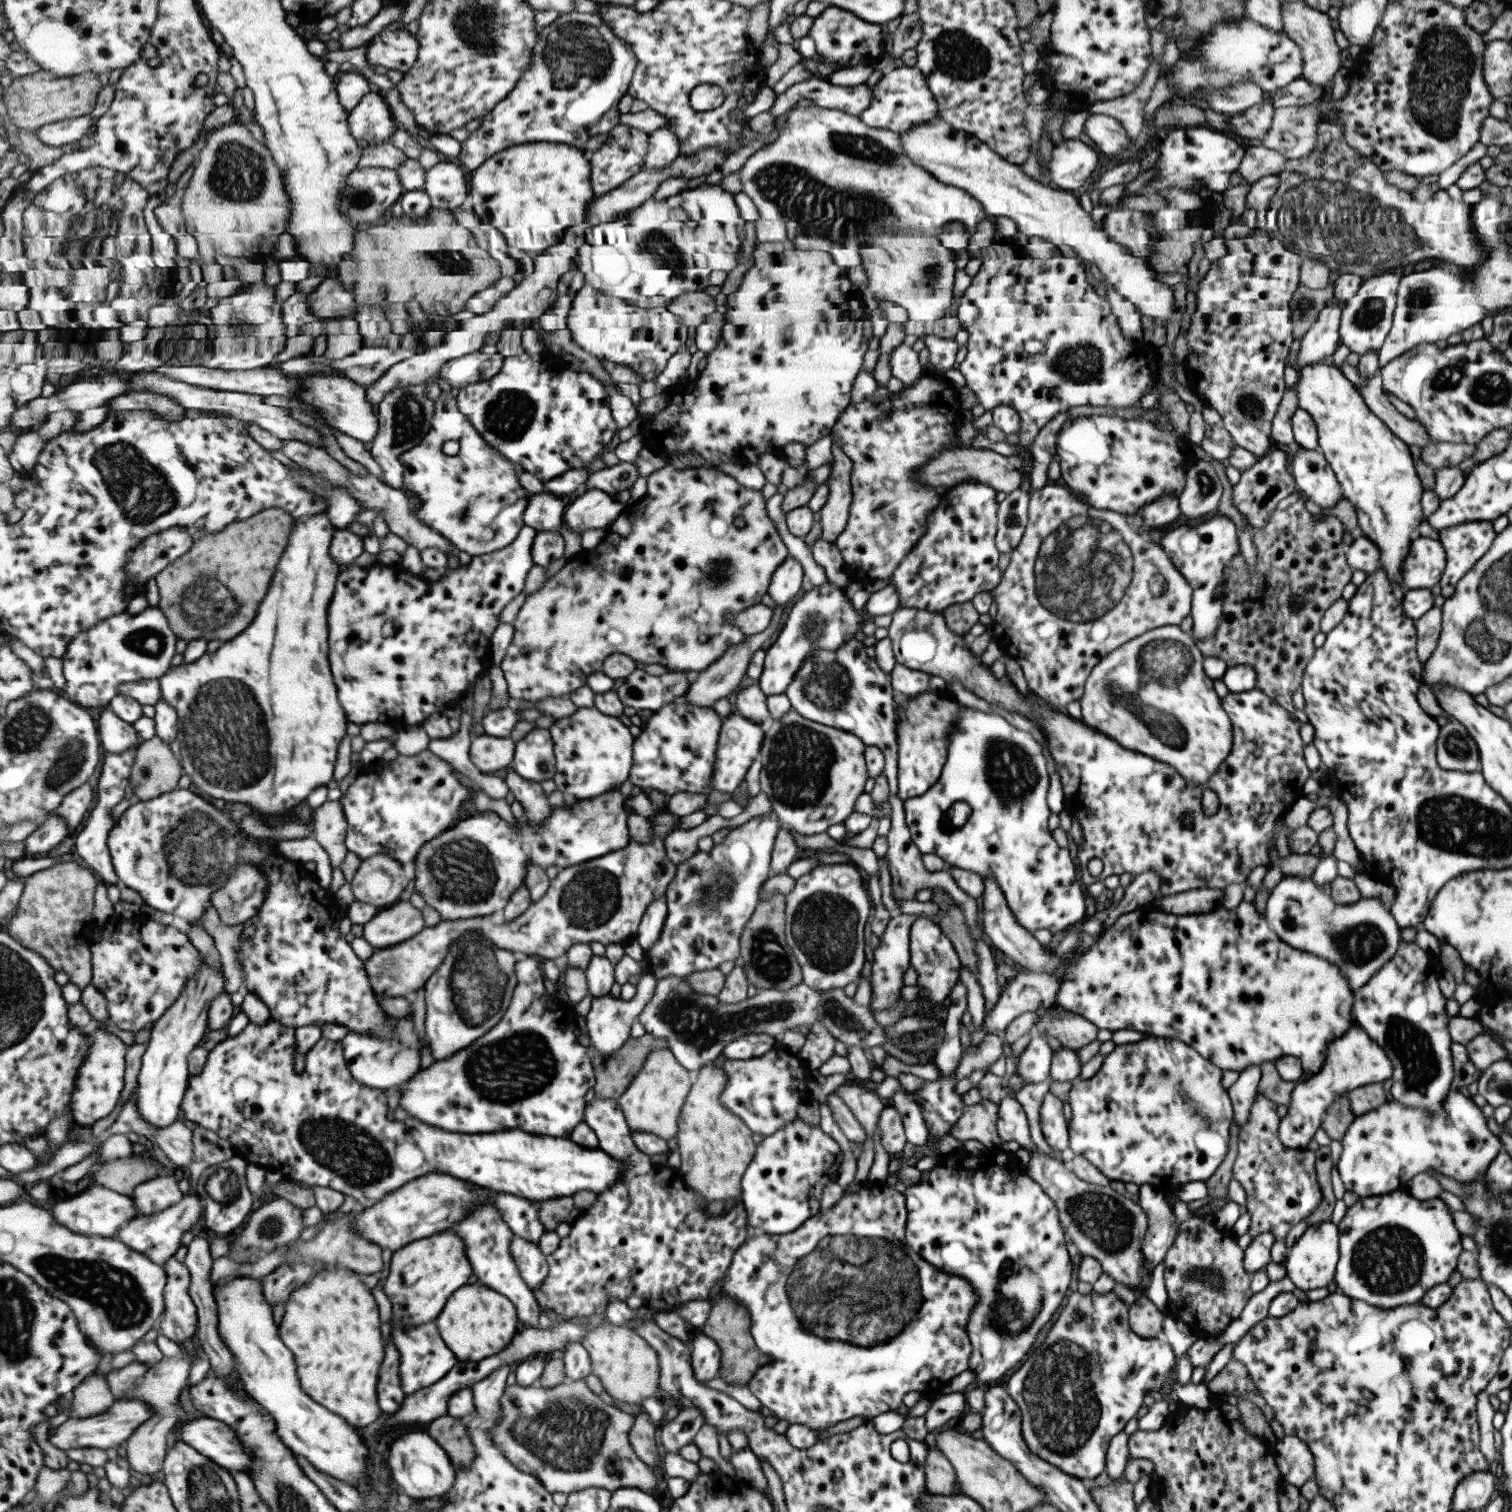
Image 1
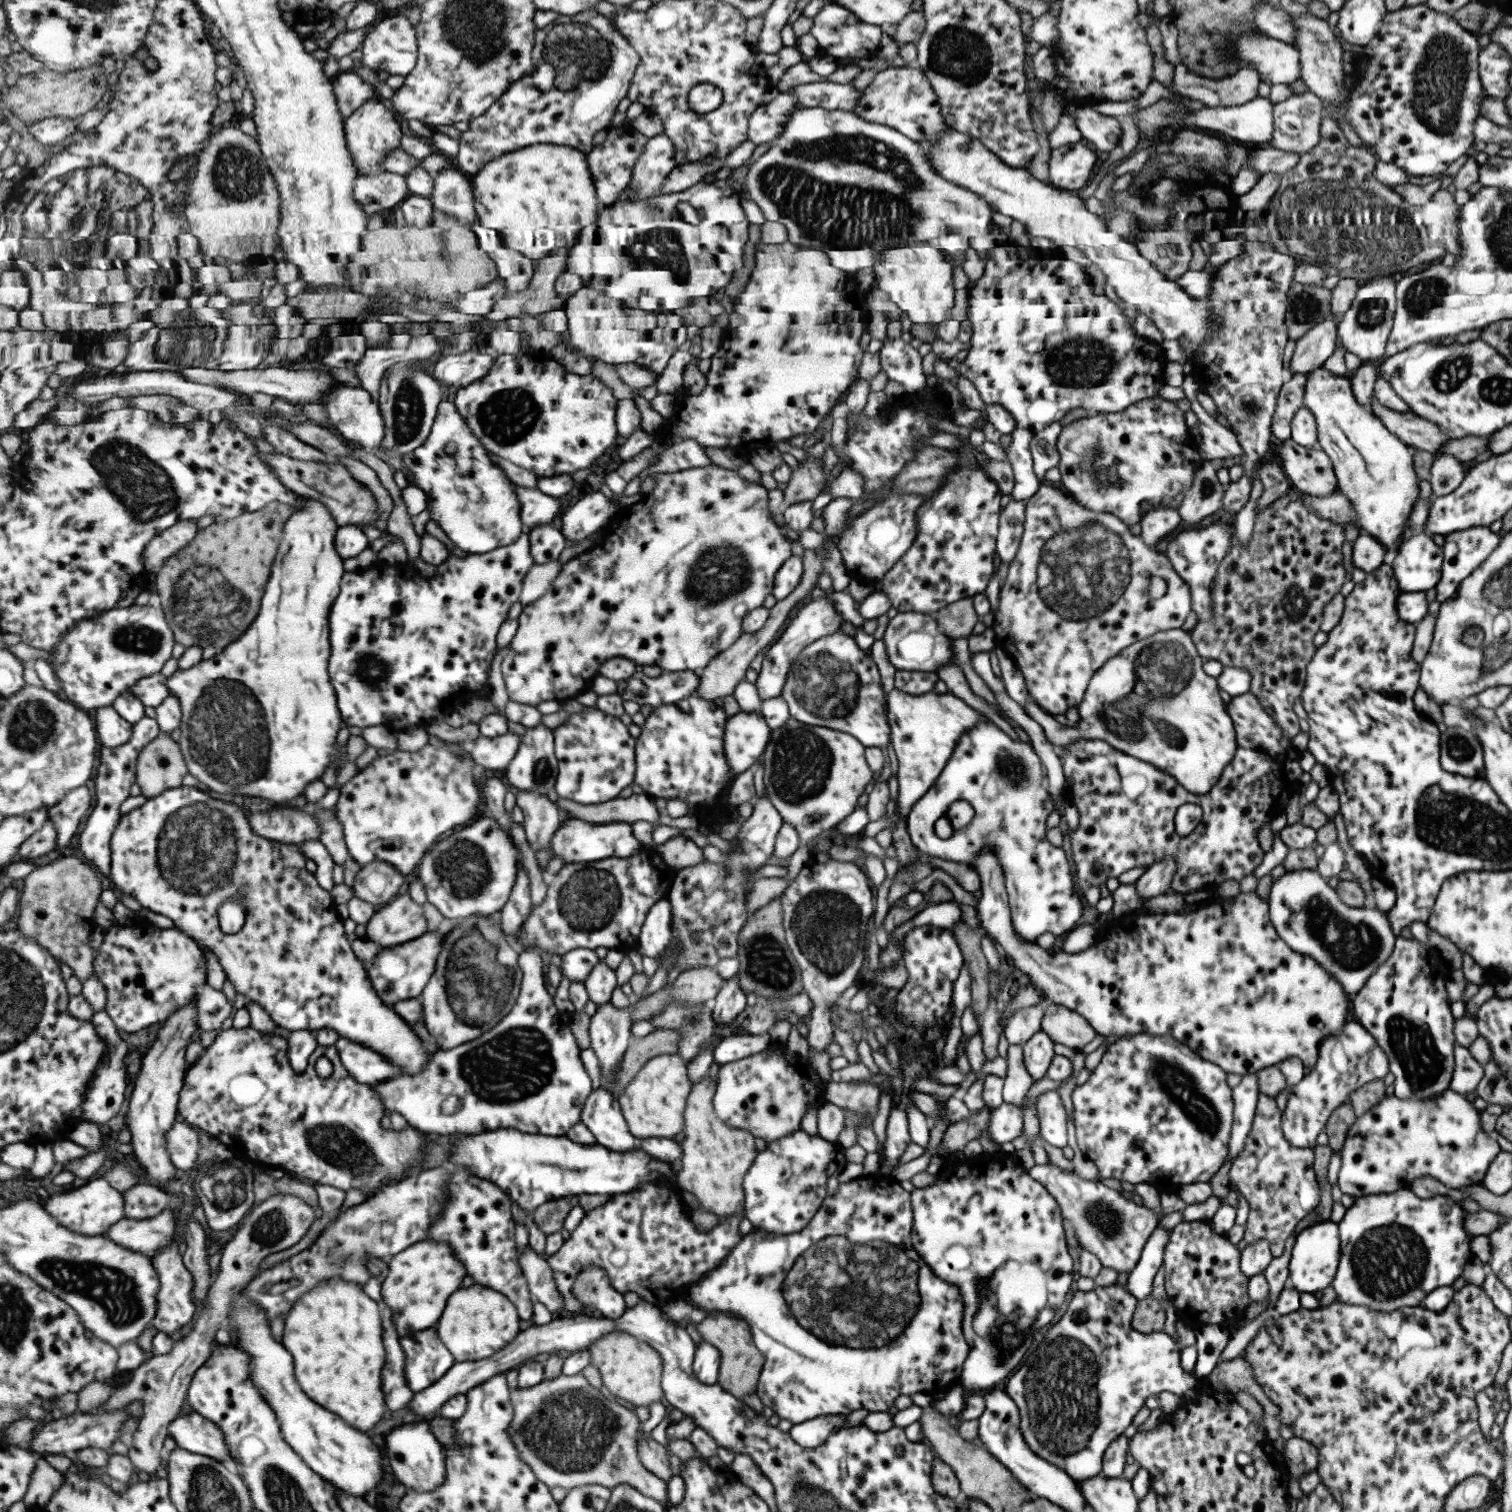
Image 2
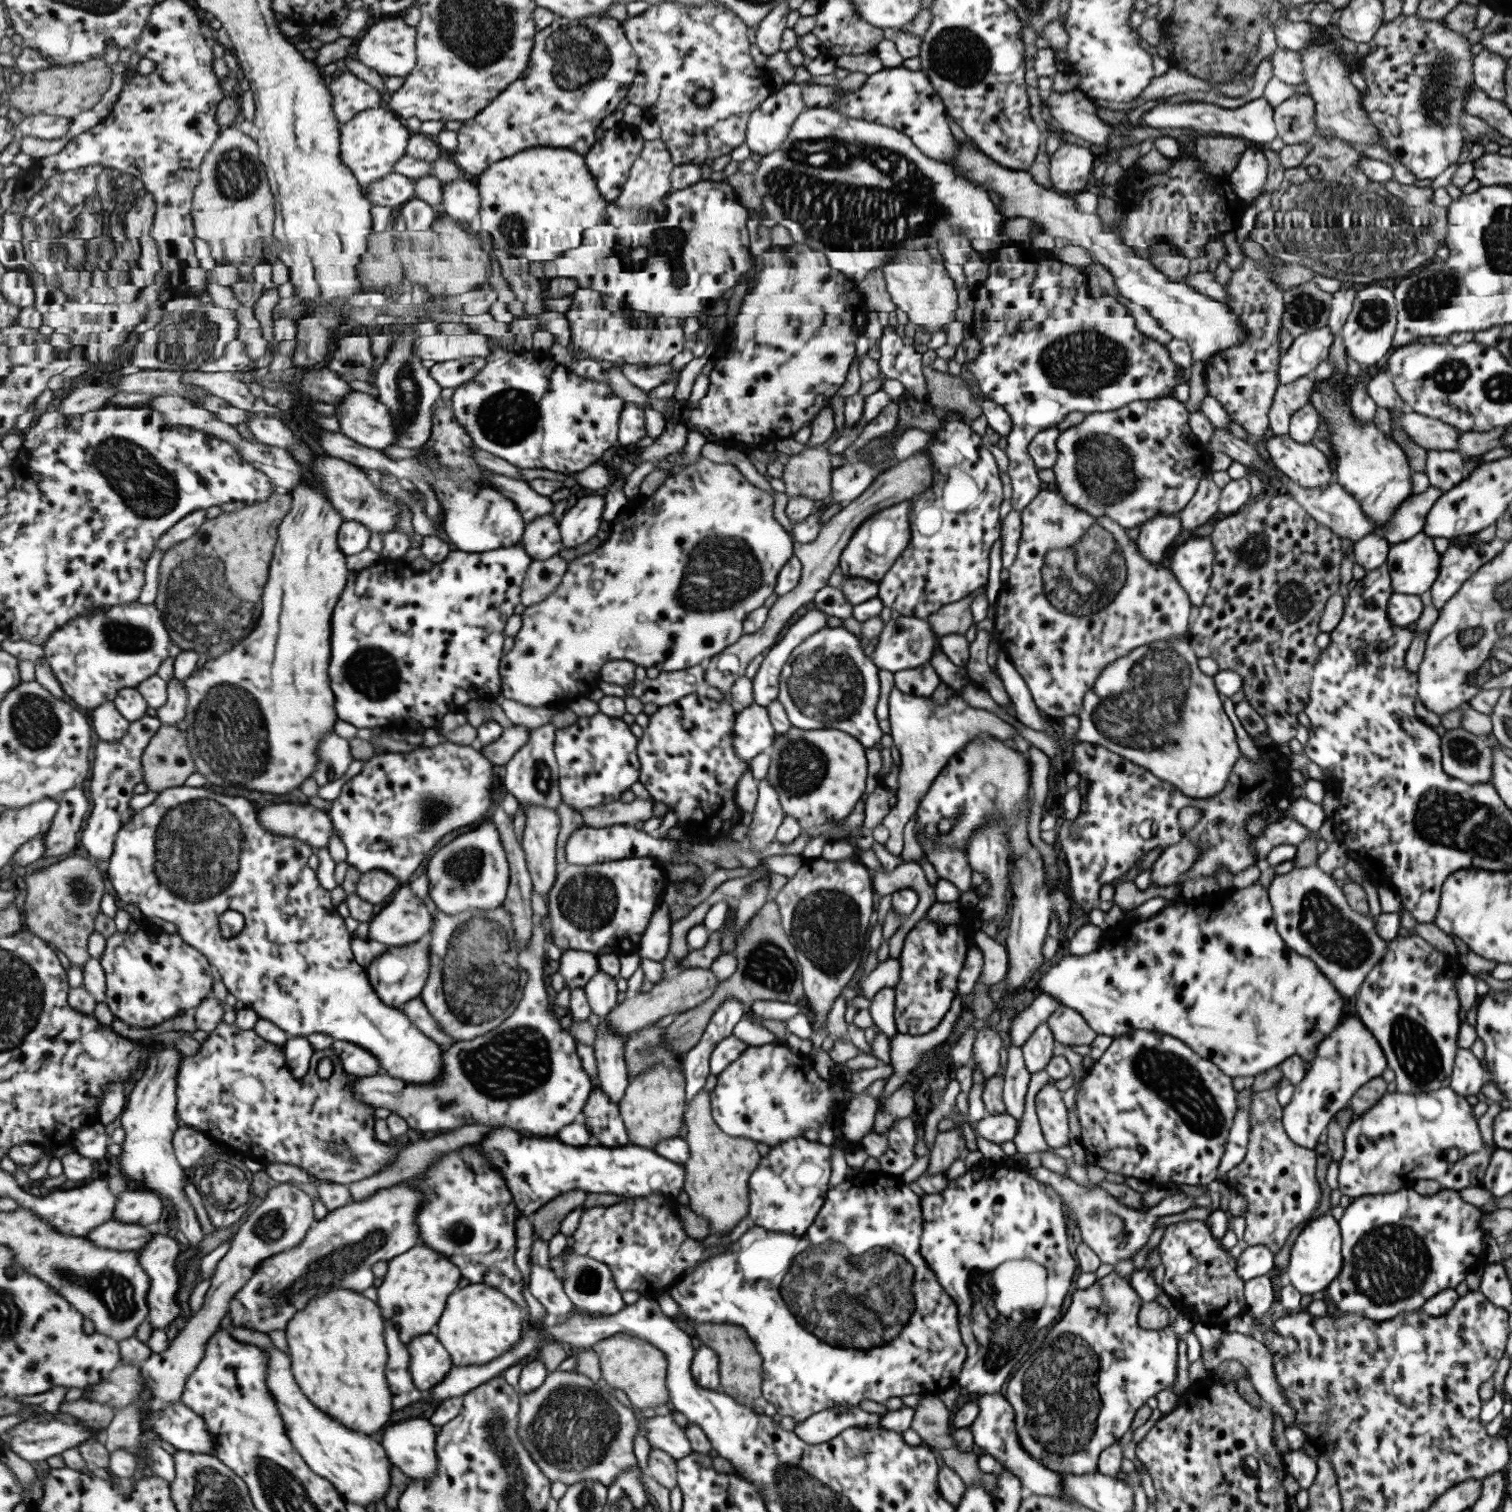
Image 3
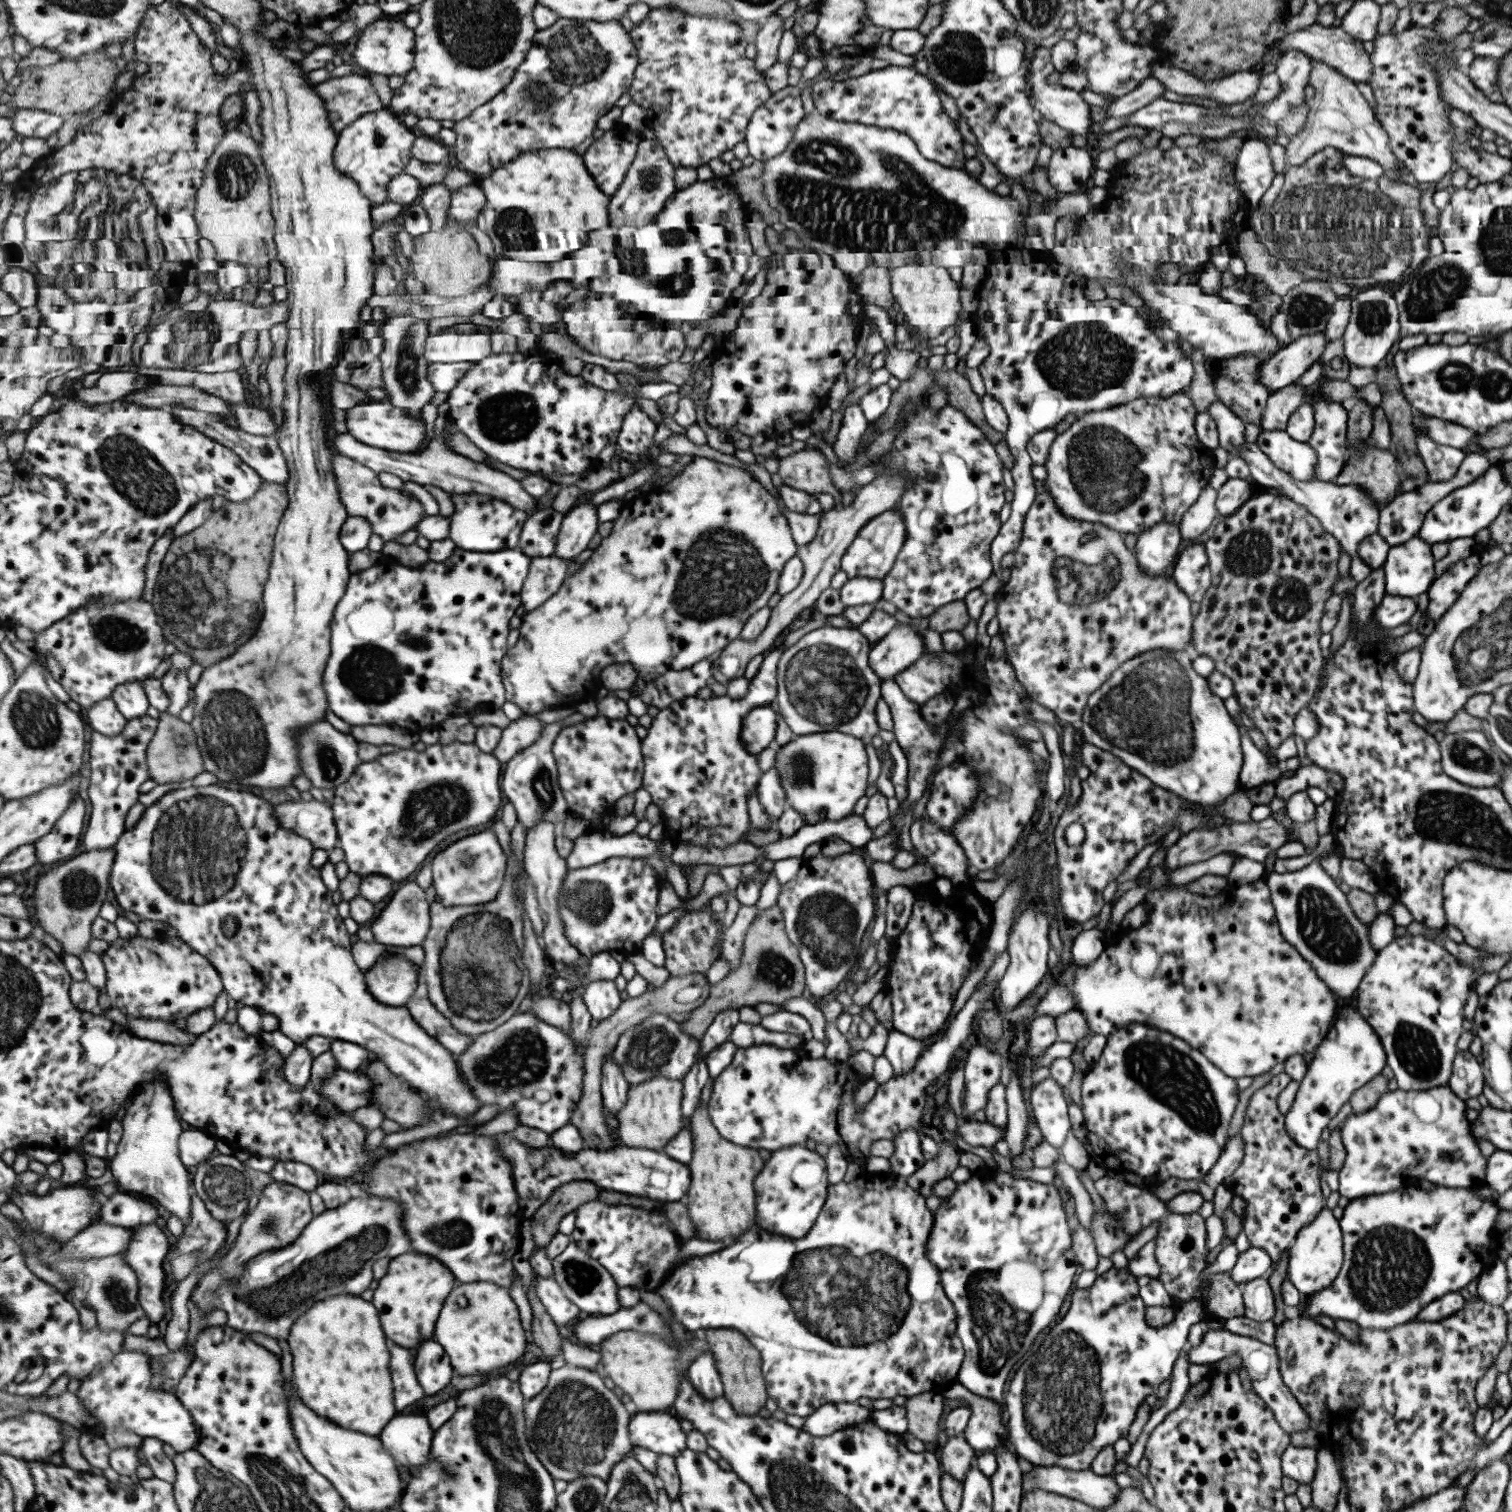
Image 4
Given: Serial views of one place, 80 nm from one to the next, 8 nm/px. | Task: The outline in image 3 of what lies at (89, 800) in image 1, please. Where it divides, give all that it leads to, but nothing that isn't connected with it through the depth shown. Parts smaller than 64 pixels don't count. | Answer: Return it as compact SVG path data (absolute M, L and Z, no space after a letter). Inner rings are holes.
M80 787L59 797L59 812L46 836L45 857L69 854L77 844L77 834L83 830L89 814L89 798Z

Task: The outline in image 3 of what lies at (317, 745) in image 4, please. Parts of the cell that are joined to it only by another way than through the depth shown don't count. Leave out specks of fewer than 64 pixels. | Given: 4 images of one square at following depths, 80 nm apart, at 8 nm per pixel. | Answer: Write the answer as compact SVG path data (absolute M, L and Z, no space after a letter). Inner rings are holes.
M328 732L319 742L319 765L315 769L314 776L319 786L331 784L341 780L349 766L356 761L351 753L351 742L335 732Z

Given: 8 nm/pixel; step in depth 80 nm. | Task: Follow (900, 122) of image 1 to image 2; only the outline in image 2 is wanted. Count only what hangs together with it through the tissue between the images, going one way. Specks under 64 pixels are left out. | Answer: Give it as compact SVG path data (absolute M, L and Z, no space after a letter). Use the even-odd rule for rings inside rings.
M914 65L901 68L889 66L885 70L879 71L861 92L862 97L858 100L851 113L873 124L882 124L893 128L893 130L909 137L909 140L913 140L916 143L936 143L942 135L942 130L947 128L943 122L943 117L940 115L936 94L931 90L930 82L922 73L922 70Z

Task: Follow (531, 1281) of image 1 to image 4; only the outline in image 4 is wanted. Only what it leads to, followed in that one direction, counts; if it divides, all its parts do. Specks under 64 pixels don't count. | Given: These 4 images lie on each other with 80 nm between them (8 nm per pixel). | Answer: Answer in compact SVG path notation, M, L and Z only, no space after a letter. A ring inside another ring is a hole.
M537 1275L535 1289L537 1289L537 1296L541 1298L541 1302L547 1307L557 1326L571 1330L574 1324L581 1320L575 1316L579 1316L582 1310L565 1295L555 1278L543 1278Z

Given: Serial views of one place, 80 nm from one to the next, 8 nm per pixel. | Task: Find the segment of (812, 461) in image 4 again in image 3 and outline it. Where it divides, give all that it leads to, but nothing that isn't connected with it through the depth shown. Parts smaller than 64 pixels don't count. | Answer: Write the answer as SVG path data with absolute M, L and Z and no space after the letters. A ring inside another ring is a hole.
M821 443L813 448L803 449L795 455L789 454L789 460L782 472L784 493L788 499L792 496L806 496L815 501L830 494L832 469L826 449L827 446Z

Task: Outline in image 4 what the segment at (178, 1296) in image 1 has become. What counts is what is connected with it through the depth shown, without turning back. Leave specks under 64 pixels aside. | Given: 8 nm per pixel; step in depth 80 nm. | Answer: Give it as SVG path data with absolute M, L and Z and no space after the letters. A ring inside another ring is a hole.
M155 1223L147 1225L139 1225L139 1227L133 1228L135 1235L133 1235L133 1241L129 1245L129 1249L125 1251L126 1260L129 1266L135 1270L138 1274L140 1281L140 1302L144 1305L148 1318L153 1323L163 1321L167 1318L167 1302L165 1302L165 1280L170 1277L169 1274L165 1274L165 1268L163 1268L163 1262L165 1258L169 1256L171 1252L171 1240L167 1238L166 1231L161 1230L160 1226Z

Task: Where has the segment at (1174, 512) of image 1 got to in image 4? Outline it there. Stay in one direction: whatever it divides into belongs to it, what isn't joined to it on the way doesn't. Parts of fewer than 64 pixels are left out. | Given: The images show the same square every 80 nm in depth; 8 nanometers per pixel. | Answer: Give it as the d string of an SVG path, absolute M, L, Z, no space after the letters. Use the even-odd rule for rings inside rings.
M1157 523L1137 536L1133 554L1140 571L1156 577L1169 573L1179 550L1178 525Z

